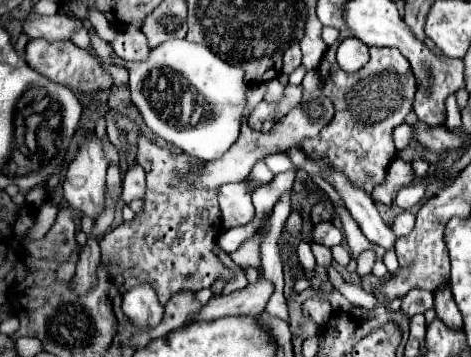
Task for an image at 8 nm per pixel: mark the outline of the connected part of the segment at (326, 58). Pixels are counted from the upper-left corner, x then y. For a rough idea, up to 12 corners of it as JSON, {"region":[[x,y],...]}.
{"region":[[395,47],[365,69],[317,67],[335,115],[307,155],[371,193],[397,153],[417,81]]}

